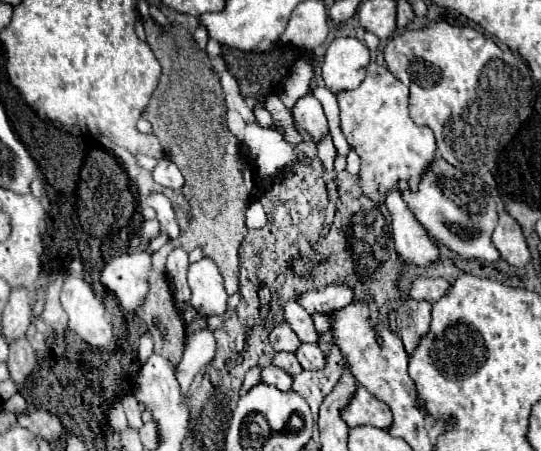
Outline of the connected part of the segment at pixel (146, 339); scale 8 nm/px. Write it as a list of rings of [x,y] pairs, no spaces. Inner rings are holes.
[[[144,333],[140,337],[140,347],[138,347],[138,357],[140,357],[140,363],[144,363],[152,353],[152,335],[150,333]]]

